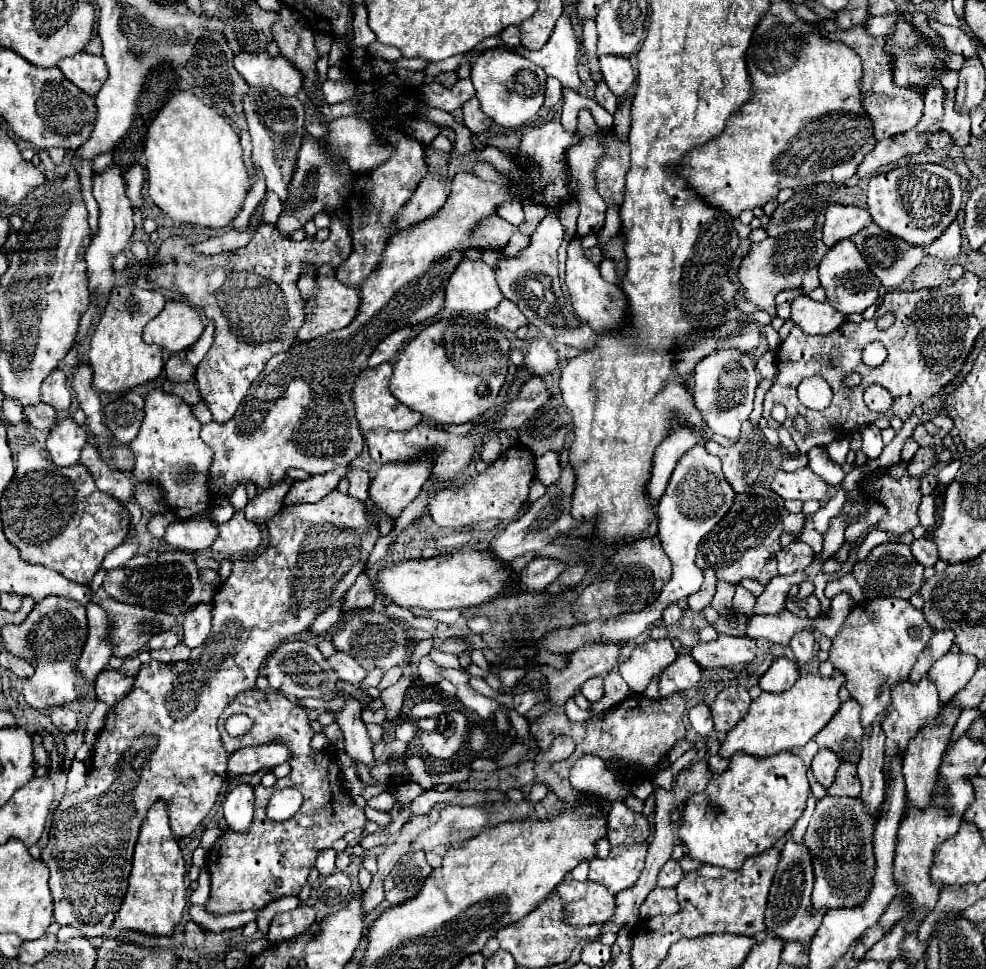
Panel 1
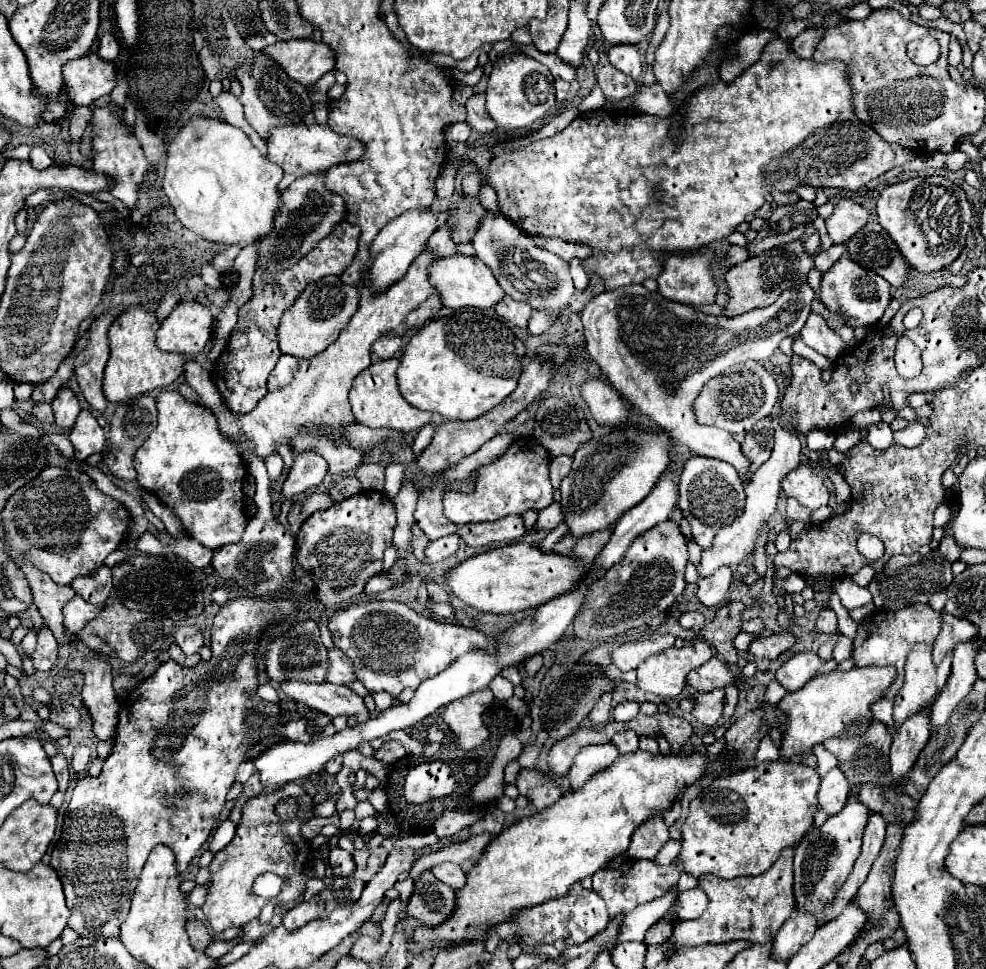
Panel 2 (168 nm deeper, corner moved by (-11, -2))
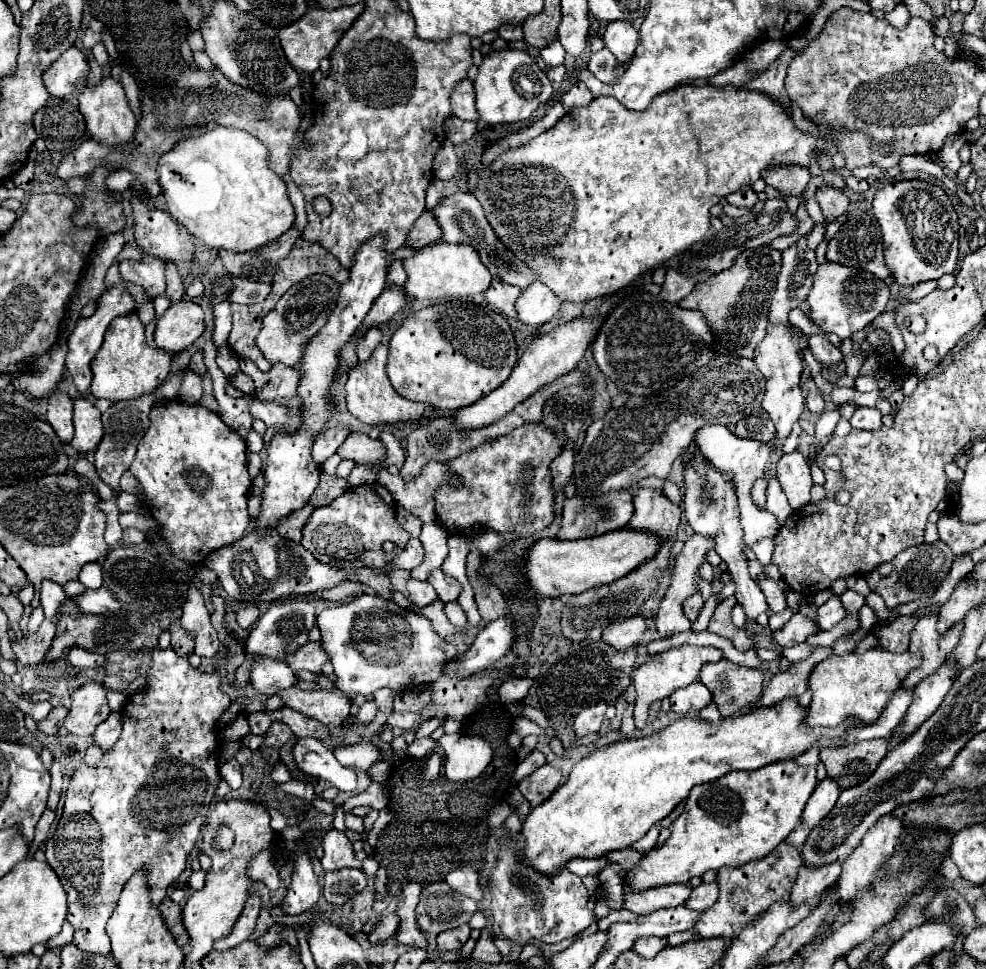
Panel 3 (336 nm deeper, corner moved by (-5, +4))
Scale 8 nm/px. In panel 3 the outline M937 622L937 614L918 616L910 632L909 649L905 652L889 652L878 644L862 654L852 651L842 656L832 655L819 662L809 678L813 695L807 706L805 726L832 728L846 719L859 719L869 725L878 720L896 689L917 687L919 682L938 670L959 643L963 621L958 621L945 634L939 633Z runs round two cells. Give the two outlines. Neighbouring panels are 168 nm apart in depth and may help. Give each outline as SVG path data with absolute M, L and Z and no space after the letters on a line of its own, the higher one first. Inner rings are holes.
M925 614L918 616L918 620L910 632L909 650L921 655L921 665L902 681L901 687L913 689L927 676L938 670L947 656L952 653L960 641L963 631L963 621L958 621L952 628L940 634L937 629L938 615Z
M879 644L862 654L852 651L842 656L829 656L815 666L809 678L809 689L813 695L807 706L805 726L832 728L846 719L859 719L867 725L875 722L884 713L894 691L901 687L911 670L920 665L920 654L909 649L889 652Z

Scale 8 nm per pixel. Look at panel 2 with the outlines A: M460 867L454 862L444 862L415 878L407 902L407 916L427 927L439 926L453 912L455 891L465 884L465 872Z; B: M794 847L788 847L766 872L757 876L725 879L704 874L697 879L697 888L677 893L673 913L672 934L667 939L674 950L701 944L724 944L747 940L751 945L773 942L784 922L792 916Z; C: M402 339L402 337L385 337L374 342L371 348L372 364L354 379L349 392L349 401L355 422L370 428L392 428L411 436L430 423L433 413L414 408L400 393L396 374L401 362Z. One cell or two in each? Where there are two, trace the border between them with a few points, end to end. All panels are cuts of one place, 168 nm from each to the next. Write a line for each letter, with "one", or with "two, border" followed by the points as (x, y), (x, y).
A: two, border (431, 869), (439, 879), (455, 890)
B: two, border (697, 888), (706, 895), (708, 900), (707, 906), (693, 919), (674, 918)
C: two, border (399, 356), (385, 360), (372, 363)

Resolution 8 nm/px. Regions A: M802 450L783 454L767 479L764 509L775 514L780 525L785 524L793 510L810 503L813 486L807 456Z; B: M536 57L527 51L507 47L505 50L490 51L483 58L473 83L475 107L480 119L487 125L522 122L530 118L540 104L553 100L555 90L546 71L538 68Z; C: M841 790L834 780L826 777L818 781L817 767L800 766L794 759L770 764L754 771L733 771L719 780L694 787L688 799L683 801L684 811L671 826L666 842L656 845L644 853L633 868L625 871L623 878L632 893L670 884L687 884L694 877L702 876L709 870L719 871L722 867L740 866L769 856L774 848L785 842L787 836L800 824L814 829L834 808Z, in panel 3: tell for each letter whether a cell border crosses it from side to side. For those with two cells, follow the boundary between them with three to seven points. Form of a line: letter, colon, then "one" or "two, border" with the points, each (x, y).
A: two, border (773, 470), (787, 502), (793, 509)
B: one
C: two, border (819, 781), (803, 807), (799, 817), (801, 823)

